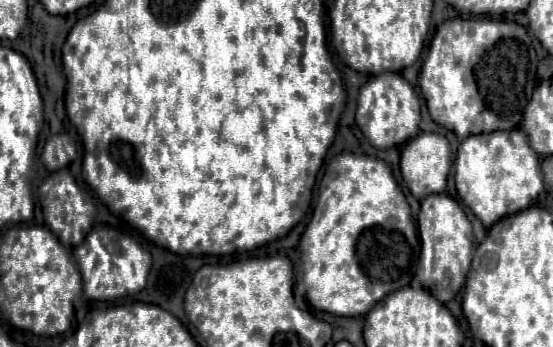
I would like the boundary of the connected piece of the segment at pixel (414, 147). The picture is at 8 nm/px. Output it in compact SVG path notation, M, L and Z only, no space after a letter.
M419 133L411 141L407 141L401 149L401 175L407 183L409 191L423 199L429 193L441 193L447 185L447 175L451 169L451 145L445 135L439 133Z

